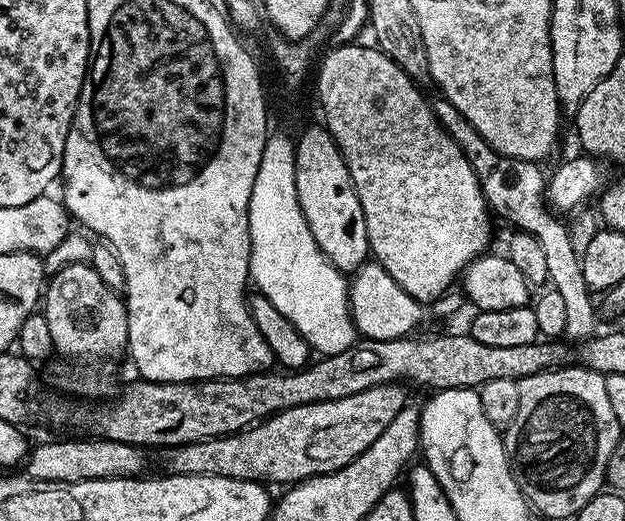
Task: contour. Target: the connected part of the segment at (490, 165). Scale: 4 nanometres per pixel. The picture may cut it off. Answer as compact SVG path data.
M442 95L437 96L437 101L431 102L433 111L440 121L440 126L450 134L462 147L462 155L474 167L474 175L478 175L478 183L482 187L482 195L488 200L489 210L497 218L509 221L512 227L519 227L523 232L534 235L538 243L542 243L542 251L546 258L548 268L548 281L562 295L566 302L566 315L576 323L583 323L588 313L588 304L594 301L593 294L588 288L586 278L582 276L580 257L574 255L573 246L570 243L568 225L550 208L550 202L546 196L546 173L540 170L541 166L535 161L514 159L494 151L474 127Z

